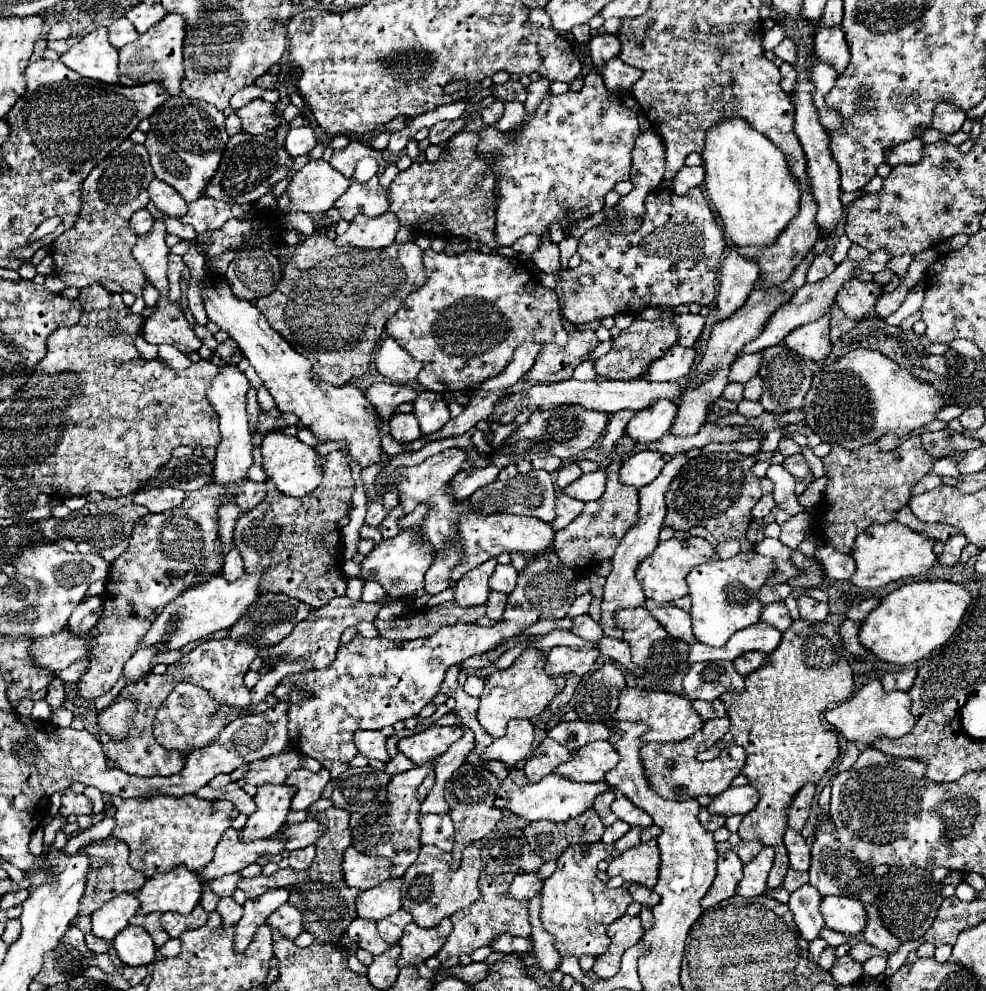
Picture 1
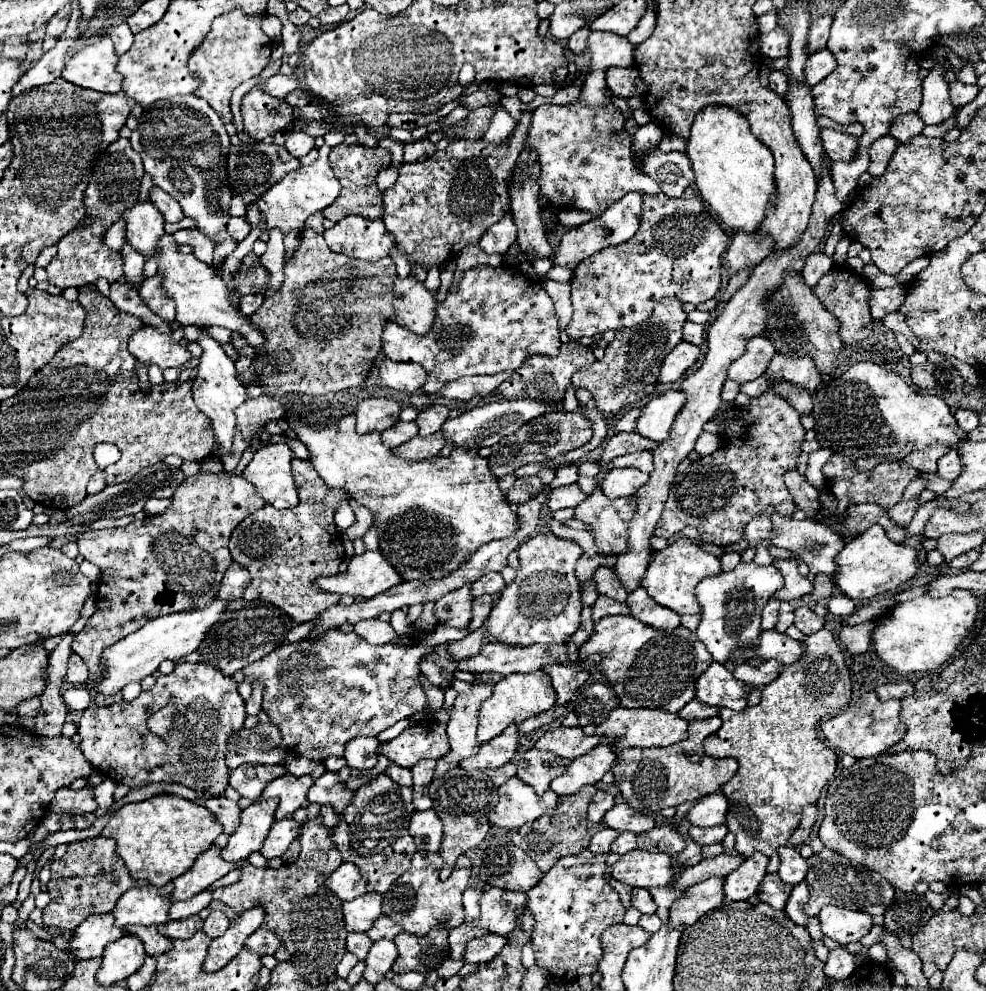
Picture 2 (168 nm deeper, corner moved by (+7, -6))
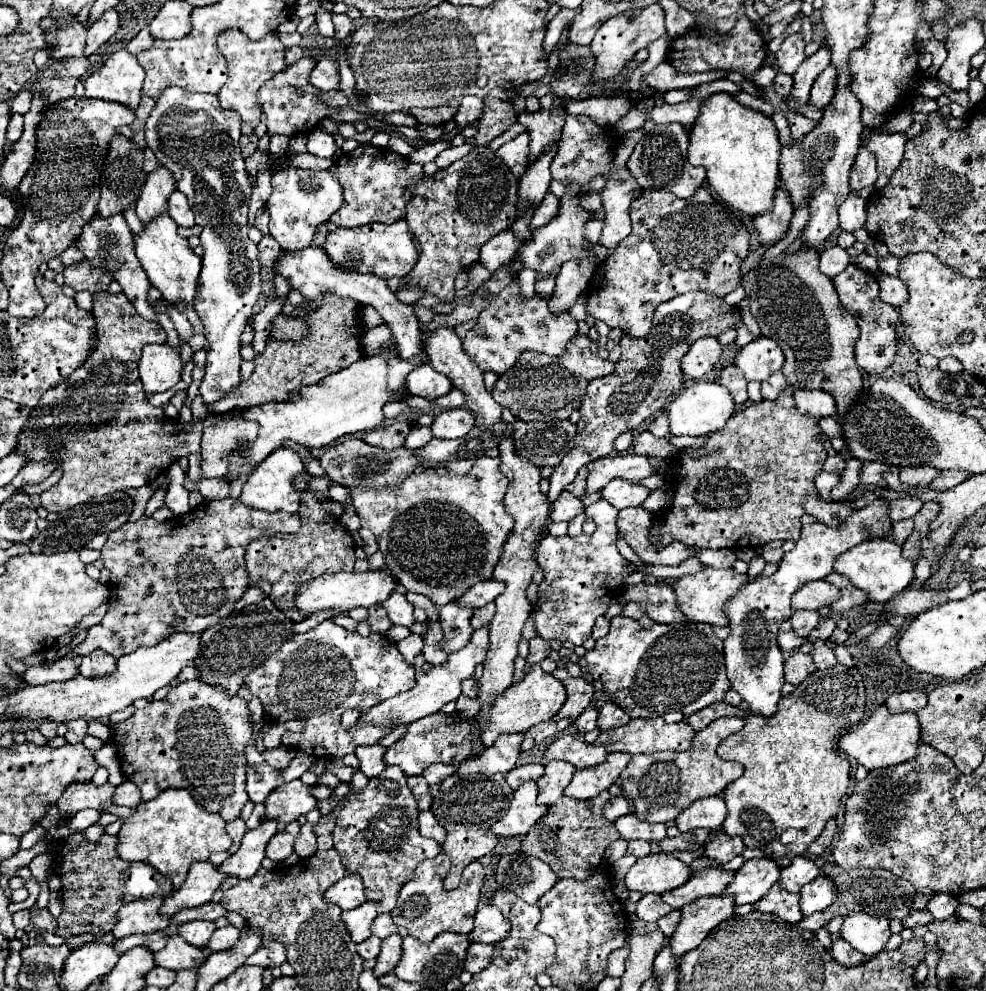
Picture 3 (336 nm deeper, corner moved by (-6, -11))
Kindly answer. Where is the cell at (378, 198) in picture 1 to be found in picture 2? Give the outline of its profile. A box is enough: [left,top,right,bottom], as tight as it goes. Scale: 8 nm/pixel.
[323,145,383,223]

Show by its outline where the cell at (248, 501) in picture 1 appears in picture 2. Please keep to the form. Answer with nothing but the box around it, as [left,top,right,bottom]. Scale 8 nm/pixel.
[73,471,265,687]

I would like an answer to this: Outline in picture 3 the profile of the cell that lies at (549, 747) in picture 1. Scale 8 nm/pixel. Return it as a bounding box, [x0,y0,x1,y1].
[538,762,574,806]

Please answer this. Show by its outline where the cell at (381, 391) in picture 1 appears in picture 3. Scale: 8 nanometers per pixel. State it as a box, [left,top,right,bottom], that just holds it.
[362,418,410,450]

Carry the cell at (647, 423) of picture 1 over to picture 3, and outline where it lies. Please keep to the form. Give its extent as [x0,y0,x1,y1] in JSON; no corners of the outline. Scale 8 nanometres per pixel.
[668,382,736,436]

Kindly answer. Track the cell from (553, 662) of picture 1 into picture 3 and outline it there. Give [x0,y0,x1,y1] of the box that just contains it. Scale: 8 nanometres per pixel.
[554,678,594,722]

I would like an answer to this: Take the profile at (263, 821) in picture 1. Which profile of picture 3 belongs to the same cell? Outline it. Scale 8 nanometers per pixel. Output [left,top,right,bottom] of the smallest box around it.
[218,820,276,880]

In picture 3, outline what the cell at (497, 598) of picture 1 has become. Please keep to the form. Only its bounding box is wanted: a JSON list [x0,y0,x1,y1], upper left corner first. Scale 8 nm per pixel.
[470,602,496,630]

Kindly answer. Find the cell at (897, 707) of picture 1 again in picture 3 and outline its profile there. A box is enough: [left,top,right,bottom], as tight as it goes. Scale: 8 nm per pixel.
[838,706,920,770]

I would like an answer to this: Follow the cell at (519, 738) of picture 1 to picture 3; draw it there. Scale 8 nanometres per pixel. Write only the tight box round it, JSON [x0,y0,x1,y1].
[456,734,524,778]

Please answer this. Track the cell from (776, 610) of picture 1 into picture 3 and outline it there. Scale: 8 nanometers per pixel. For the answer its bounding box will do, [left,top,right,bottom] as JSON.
[790,610,820,638]

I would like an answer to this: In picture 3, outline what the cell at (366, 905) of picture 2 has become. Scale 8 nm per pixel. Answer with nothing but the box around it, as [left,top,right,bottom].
[342,902,378,944]

